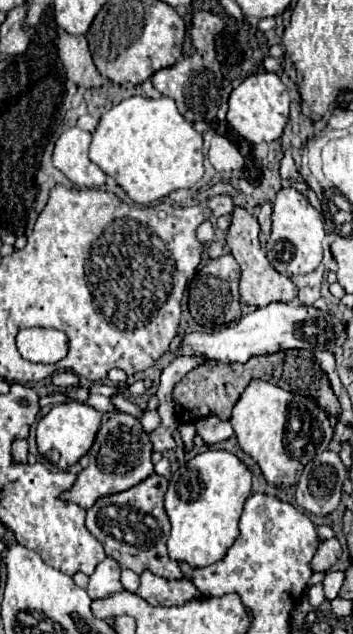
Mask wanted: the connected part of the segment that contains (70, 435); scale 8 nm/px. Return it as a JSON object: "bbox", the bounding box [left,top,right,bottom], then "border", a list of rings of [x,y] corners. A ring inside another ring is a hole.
{"bbox":[37,402,103,470],"border":[[[63,402],[53,406],[37,424],[37,448],[39,454],[49,460],[55,468],[65,470],[67,466],[75,464],[83,454],[87,454],[87,450],[91,448],[95,434],[101,426],[101,418],[103,414],[91,406],[85,406],[83,402]]]}

